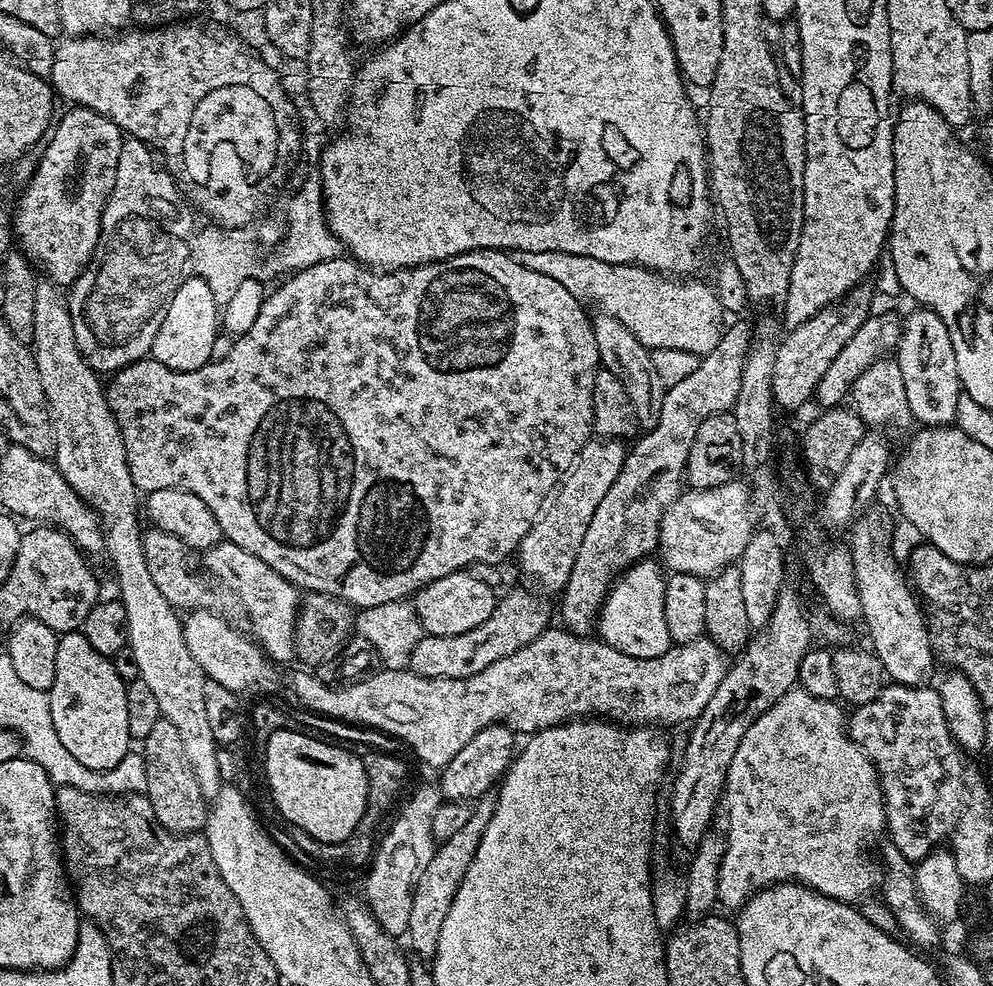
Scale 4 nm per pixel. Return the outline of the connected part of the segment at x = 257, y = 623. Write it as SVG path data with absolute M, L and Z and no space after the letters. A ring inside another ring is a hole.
M215 544L212 548L203 549L202 556L205 570L218 583L225 584L236 595L237 602L244 607L244 612L252 623L251 635L259 642L268 658L277 665L293 663L296 660L296 647L292 635L296 629L296 613L300 611L302 603L302 596L296 585L270 570L270 566L262 562L262 558L254 558L254 554L242 550L242 546L237 544Z

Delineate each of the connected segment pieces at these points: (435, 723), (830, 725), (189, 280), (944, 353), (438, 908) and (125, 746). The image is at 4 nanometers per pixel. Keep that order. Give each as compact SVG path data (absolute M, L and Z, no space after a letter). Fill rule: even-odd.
M549 626L544 629L544 633L538 638L534 638L526 646L522 646L514 654L506 654L506 658L498 658L498 662L490 662L490 666L486 666L486 670L478 670L478 674L470 674L470 678L426 678L420 676L417 672L411 670L383 670L384 672L373 671L362 680L356 681L355 684L345 684L343 686L329 686L320 681L319 675L313 674L308 670L300 670L296 677L292 680L292 688L296 691L296 696L309 708L309 713L327 717L330 720L349 724L365 724L368 728L377 728L380 732L389 732L392 736L397 736L404 744L412 747L412 752L424 764L429 764L435 770L443 769L444 765L450 762L450 758L454 758L454 754L458 754L458 750L462 750L462 746L466 746L466 742L470 742L470 738L474 738L474 734L478 734L482 730L491 727L492 724L503 724L505 728L512 729L513 733L535 734L541 728L553 728L559 724L567 724L569 722L579 721L581 718L603 718L608 722L615 722L621 726L660 726L656 724L684 724L687 722L695 722L706 708L706 704L710 702L714 692L718 689L719 684L724 678L726 671L726 653L720 648L715 641L709 638L701 638L690 642L673 646L668 649L666 654L655 656L654 658L638 658L631 656L625 652L619 652L614 646L605 644L603 639L581 638L572 635L571 632L563 627L555 628Z
M796 686L791 691L782 694L780 700L762 713L746 730L741 745L734 753L729 773L726 774L722 795L722 808L728 811L728 832L726 831L727 844L724 857L721 858L717 878L717 894L721 905L723 903L736 904L735 906L743 905L745 900L751 900L761 888L785 882L805 884L807 888L821 892L824 896L845 902L863 901L868 898L863 898L863 896L870 895L875 884L877 887L878 864L873 853L871 856L867 852L867 848L868 844L875 842L876 835L879 832L883 833L886 828L884 823L884 796L880 793L880 779L876 776L874 766L868 761L864 751L847 734L846 712L843 712L843 710L845 711L836 700L814 698L814 694L810 694L804 691L803 688Z
M189 275L182 282L182 286L178 286L178 294L174 294L170 310L166 310L166 319L152 343L151 359L162 362L162 366L170 370L198 370L210 360L214 340L221 324L222 316L218 311L218 302L210 286L200 275Z
M923 306L913 309L908 317L903 317L900 343L894 353L906 384L906 397L912 411L912 419L924 426L948 426L955 421L958 398L962 394L958 358L954 358L954 342L950 342L950 330L946 330L946 322L942 322L940 315Z
M481 797L476 803L472 808L472 816L467 819L465 826L462 826L462 830L444 840L437 847L435 854L429 857L427 863L421 868L413 888L410 922L406 936L407 939L410 938L413 950L425 960L431 959L435 955L442 923L445 922L457 894L458 886L464 880L465 872L469 868L470 862L473 861L474 854L477 853L482 834L485 833L486 826L493 817L495 808L493 797ZM476 803L478 804L476 805Z
M83 631L66 632L58 642L58 658L54 658L54 682L48 689L50 718L54 718L54 730L58 730L58 739L62 746L90 770L105 772L130 751L130 737L126 726L126 681L116 672L115 663L109 657L98 654L94 646L84 637Z

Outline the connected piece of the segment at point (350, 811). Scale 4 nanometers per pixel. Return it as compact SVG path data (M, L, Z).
M291 727L277 730L270 737L264 756L264 768L268 771L268 788L276 808L296 828L308 836L320 840L321 845L341 844L358 826L368 801L368 779L363 759L359 755L339 748L336 742L329 742L316 734L291 732Z

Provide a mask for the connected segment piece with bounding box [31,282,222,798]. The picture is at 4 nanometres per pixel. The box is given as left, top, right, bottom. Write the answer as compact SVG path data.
M41 283L36 289L31 347L56 434L54 463L62 478L100 518L106 554L112 558L116 580L120 583L118 599L128 619L128 647L132 649L134 662L138 662L140 679L150 686L154 698L158 698L161 717L178 726L182 747L186 750L186 758L190 758L194 766L198 786L205 797L215 798L221 790L222 781L218 745L206 719L206 677L198 662L194 662L194 654L186 650L184 626L177 609L166 602L166 598L162 598L162 590L154 586L154 578L144 557L144 532L140 528L138 500L136 504L138 493L130 478L120 427L112 416L102 380L100 384L101 377L86 363L78 348L65 293L55 283L49 283Z

